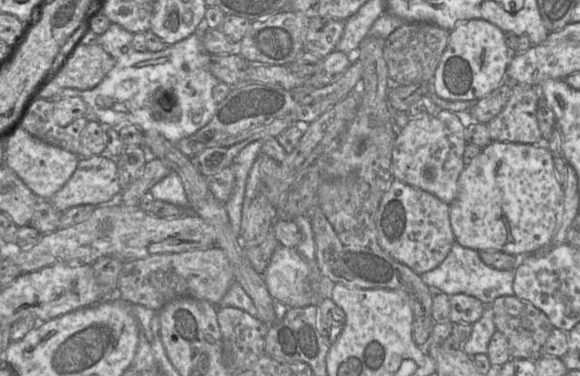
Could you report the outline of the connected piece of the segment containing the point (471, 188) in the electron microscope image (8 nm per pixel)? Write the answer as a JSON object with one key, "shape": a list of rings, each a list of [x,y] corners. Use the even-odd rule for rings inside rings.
{"shape":[[[491,142],[462,170],[457,196],[449,208],[455,241],[463,247],[478,252],[500,251],[518,258],[546,248],[564,208],[564,191],[555,171],[552,152],[537,143]]]}

